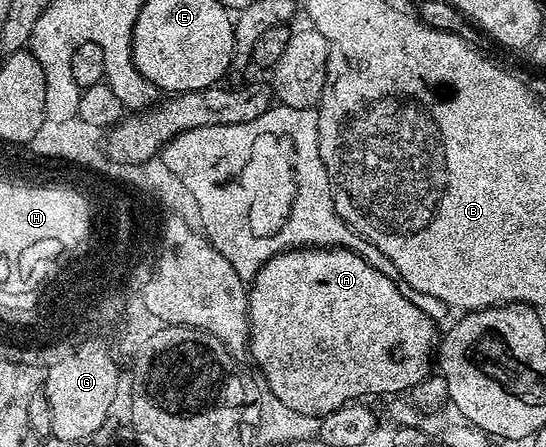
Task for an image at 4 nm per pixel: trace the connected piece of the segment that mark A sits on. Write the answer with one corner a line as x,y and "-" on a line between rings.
291,248
289,252
281,252
262,267
248,288
250,294
250,305
252,306
252,321
254,322
254,352
261,360
262,368
265,368
269,376
270,384
274,391
286,404
293,405
293,408
302,409
302,412
310,412
315,418
321,418
340,410
345,404
357,401
359,398
370,398
366,396
386,396
391,394
406,394
426,376
431,375
432,361
436,356
436,336
434,340
434,328
436,322
424,310
412,306
408,298
376,266
372,266
358,252
350,248

